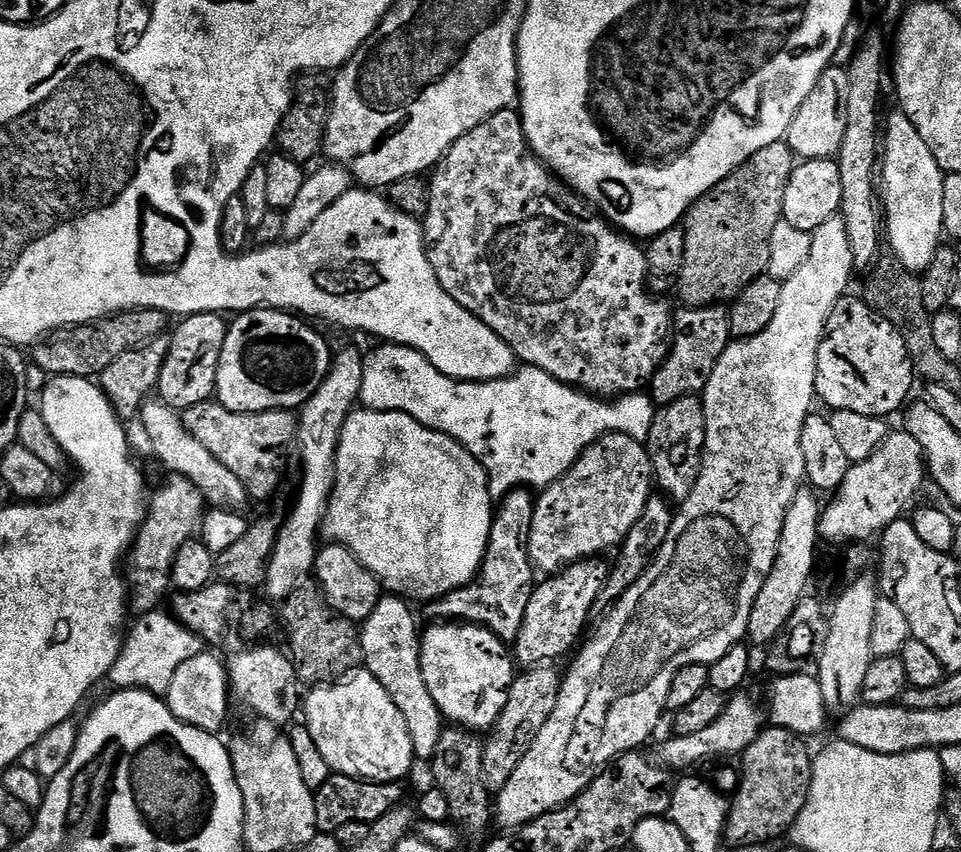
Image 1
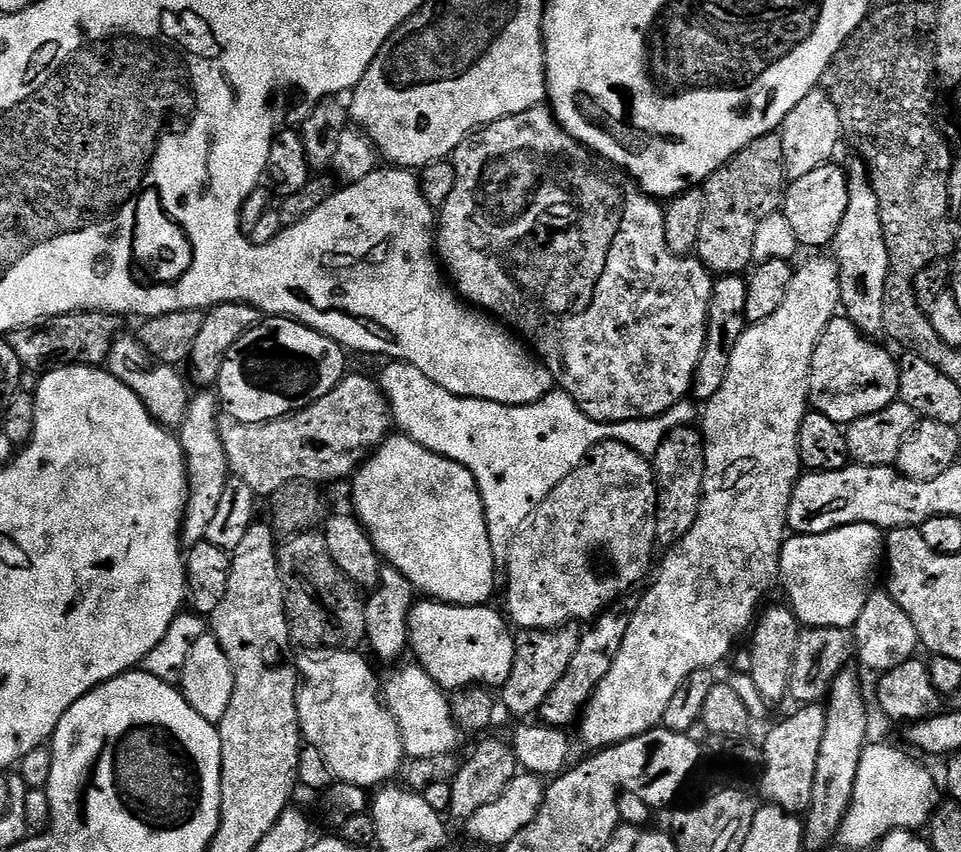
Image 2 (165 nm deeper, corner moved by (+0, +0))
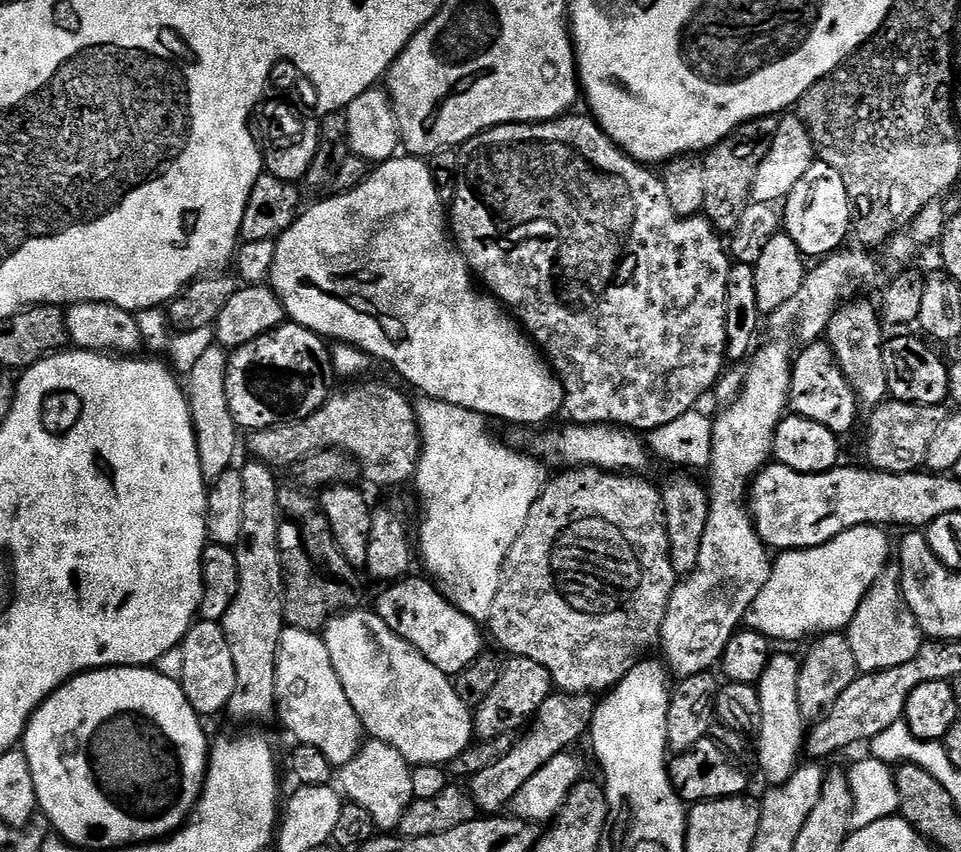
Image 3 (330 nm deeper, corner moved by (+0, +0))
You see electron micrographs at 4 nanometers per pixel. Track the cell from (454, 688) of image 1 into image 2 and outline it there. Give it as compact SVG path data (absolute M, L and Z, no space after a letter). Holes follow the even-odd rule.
M431 598L417 599L408 618L411 655L416 655L415 663L430 674L439 688L455 690L483 686L499 690L510 678L516 653L513 629L501 613L500 616L492 606L443 604Z

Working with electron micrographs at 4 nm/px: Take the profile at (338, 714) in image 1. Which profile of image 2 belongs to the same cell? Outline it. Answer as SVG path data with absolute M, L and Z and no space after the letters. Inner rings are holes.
M312 650L301 651L301 656L297 655L294 660L298 673L296 709L303 739L316 748L322 758L326 758L326 766L330 766L333 777L342 783L352 783L354 786L372 790L377 786L387 785L391 781L388 779L395 772L397 775L401 771L406 757L402 734L392 713L388 711L388 705L382 699L378 676L376 680L371 666L368 665L369 657L364 657L362 653L360 650L328 650L323 654Z

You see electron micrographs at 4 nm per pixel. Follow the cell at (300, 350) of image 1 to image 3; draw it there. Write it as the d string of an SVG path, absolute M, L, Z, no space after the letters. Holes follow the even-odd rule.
M285 322L229 355L225 382L230 414L240 430L305 420L328 401L328 376L332 375L332 354L325 337L301 324Z

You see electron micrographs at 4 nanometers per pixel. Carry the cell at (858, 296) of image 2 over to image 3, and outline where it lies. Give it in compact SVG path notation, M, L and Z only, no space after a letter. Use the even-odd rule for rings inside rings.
M856 300L852 305L841 307L828 324L826 342L836 355L836 365L850 382L857 401L865 409L871 410L889 399L886 382L886 362L884 361L885 329L882 327L880 313L864 300Z

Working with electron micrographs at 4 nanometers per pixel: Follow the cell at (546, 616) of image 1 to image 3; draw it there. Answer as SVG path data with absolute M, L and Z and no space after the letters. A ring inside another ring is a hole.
M511 657L505 663L494 690L486 694L482 703L475 705L475 735L481 741L486 741L515 733L515 728L523 729L526 721L536 715L538 706L542 706L542 702L546 702L546 698L551 696L553 691L552 679L544 666L538 666L538 662L530 662L530 658Z

